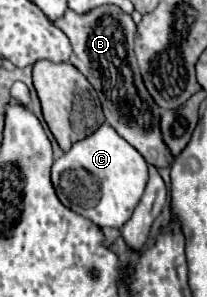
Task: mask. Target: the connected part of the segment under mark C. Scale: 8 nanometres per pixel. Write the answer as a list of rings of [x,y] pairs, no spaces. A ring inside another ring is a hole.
[[[105,122],[97,132],[75,142],[69,152],[55,160],[51,178],[59,200],[67,208],[101,228],[121,228],[131,218],[133,208],[143,196],[147,184],[147,162]]]

